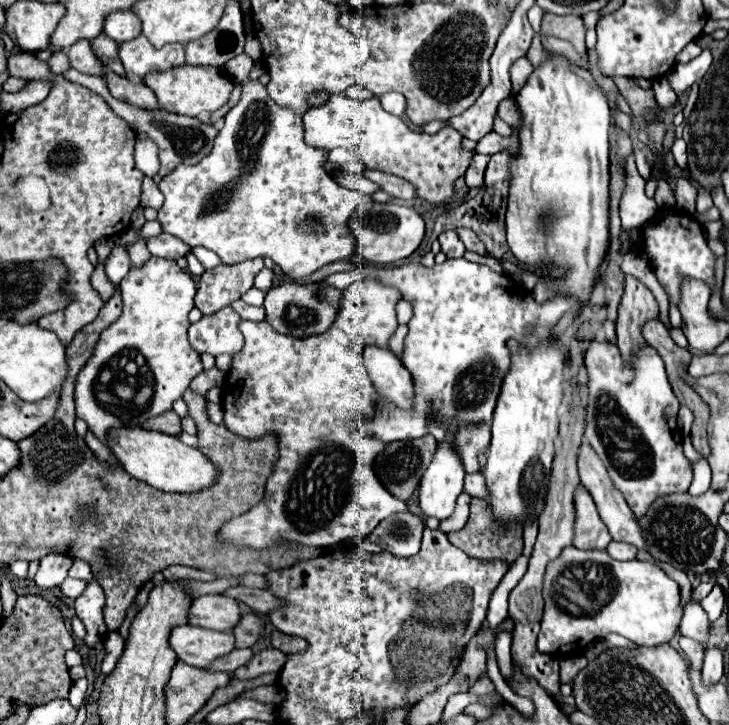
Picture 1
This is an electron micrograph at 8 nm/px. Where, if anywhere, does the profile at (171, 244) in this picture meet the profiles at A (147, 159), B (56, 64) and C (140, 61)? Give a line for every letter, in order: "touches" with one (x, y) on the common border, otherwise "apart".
A: apart
B: apart
C: apart

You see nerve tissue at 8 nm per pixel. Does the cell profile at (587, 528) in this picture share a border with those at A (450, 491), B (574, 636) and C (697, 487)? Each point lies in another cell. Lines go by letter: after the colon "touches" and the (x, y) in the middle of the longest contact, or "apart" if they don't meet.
A: apart
B: touches (587, 550)
C: apart

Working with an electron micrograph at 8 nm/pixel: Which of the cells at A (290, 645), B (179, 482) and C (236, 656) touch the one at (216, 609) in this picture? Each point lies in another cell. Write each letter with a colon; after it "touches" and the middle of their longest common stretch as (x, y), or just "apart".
A: apart
B: apart
C: apart

